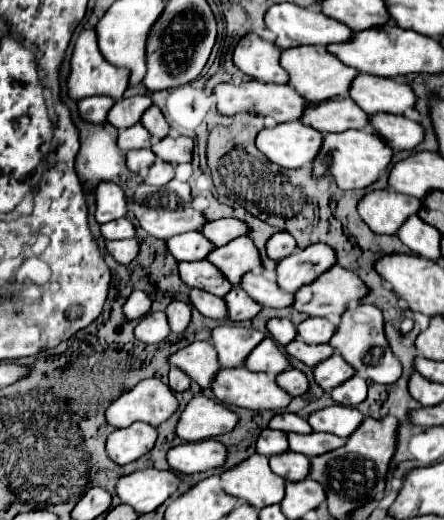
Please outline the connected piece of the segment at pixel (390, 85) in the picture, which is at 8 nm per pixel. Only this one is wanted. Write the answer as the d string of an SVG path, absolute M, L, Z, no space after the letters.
M359 74L357 78L353 78L347 94L367 114L403 114L407 108L413 108L415 104L415 96L409 84L373 74Z

